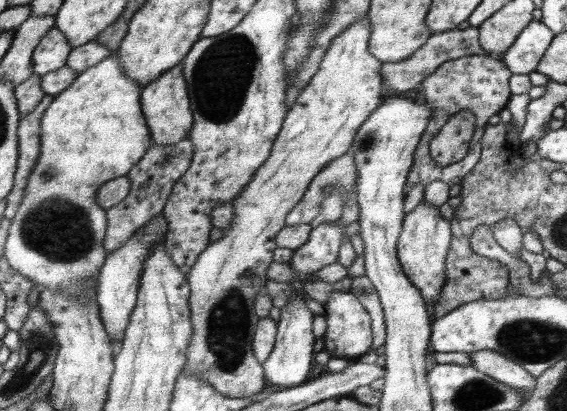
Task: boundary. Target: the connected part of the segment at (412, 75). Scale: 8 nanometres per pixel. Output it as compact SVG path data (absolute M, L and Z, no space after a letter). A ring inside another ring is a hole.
M469 25L463 30L454 28L439 34L432 34L426 43L423 43L422 47L414 51L409 58L392 63L386 62L381 65L382 87L392 89L396 93L409 92L418 88L424 82L425 77L434 73L441 63L480 54L488 53L479 44L479 27Z

